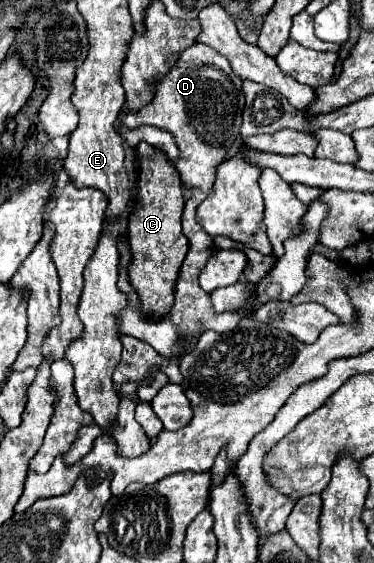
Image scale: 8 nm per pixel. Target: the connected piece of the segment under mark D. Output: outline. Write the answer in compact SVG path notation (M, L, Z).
M197 43L183 51L175 67L155 83L155 99L143 111L127 111L123 123L129 129L153 125L169 131L175 139L175 145L179 147L179 161L175 161L175 167L181 175L183 187L201 189L205 195L209 195L217 167L227 159L229 149L239 139L241 111L241 79L233 73L225 57L215 53L211 47Z

